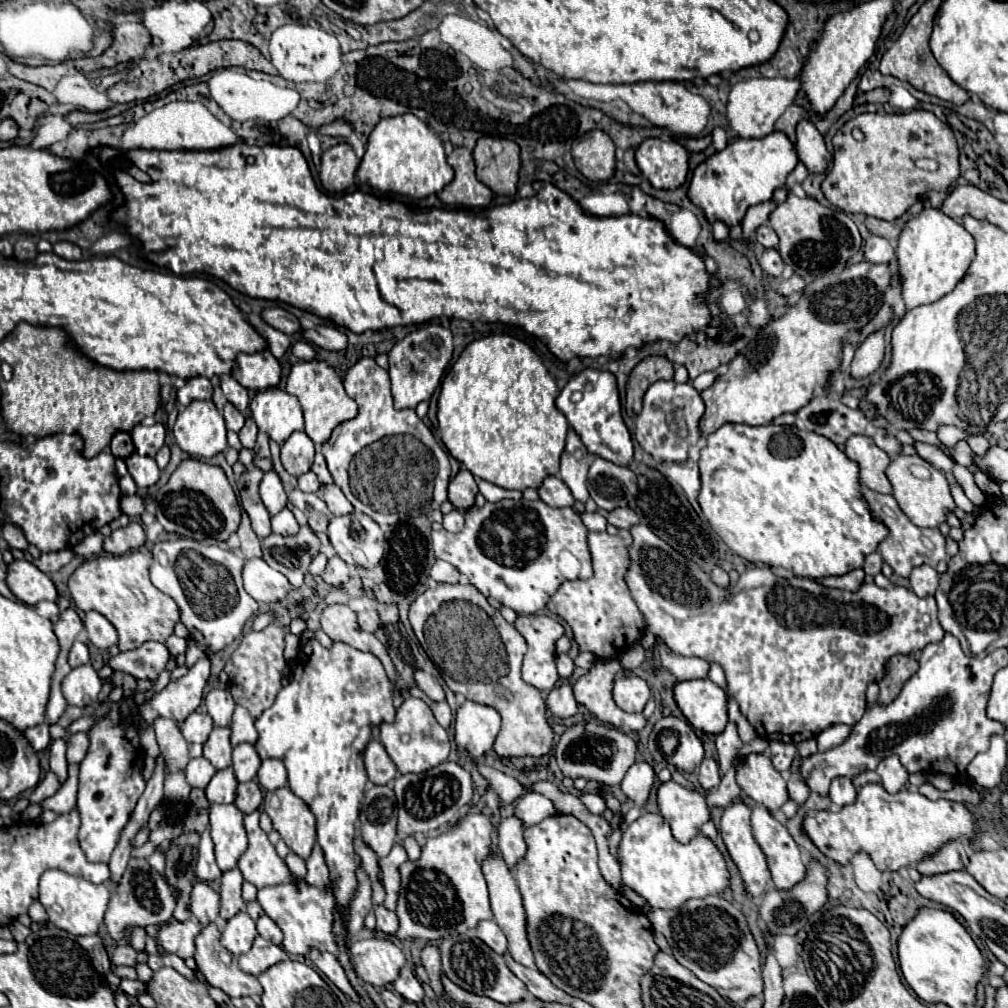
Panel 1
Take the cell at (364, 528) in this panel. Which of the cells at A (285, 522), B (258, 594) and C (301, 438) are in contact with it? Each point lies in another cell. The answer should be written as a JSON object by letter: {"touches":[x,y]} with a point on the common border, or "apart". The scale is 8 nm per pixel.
{"A":"apart","B":"apart","C":"apart"}

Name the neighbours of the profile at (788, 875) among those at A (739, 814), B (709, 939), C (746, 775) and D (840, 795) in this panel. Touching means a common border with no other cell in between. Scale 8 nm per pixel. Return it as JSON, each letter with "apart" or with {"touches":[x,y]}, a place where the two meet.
{"A":{"touches":[759,845]},"B":"apart","C":{"touches":[765,807]},"D":"apart"}

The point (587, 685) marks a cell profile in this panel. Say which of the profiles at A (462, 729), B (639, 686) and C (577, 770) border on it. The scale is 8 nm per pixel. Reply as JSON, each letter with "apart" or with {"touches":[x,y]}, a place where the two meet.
{"A":"apart","B":{"touches":[615,701]},"C":{"touches":[617,728]}}

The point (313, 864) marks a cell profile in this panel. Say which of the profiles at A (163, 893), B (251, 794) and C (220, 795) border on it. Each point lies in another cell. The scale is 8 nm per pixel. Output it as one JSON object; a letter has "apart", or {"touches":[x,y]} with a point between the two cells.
{"A":"apart","B":"apart","C":"apart"}

